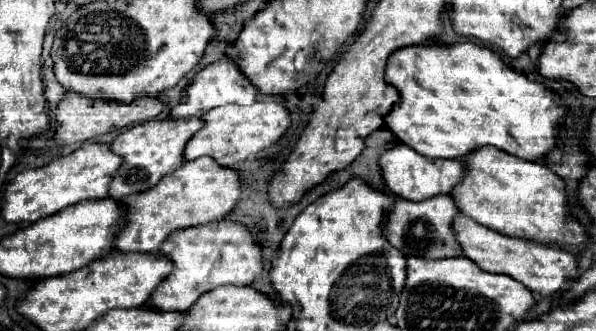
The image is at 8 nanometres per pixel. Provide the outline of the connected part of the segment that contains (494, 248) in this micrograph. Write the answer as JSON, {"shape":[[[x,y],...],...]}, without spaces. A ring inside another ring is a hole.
{"shape":[[[456,214],[452,220],[452,228],[456,234],[456,242],[462,248],[462,254],[476,262],[484,272],[490,274],[506,274],[518,282],[522,282],[532,294],[536,296],[550,296],[556,290],[562,288],[568,280],[574,278],[578,266],[572,254],[558,246],[548,246],[532,240],[522,240],[522,238],[510,238],[504,236],[492,228],[486,228],[472,218],[464,214]]]}

